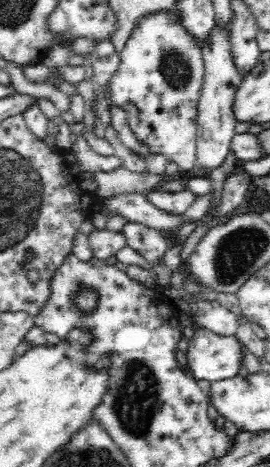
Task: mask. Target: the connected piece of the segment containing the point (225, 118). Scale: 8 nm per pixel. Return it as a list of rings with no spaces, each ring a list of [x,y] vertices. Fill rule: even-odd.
[[[213,27],[208,43],[202,46],[205,62],[204,88],[200,94],[197,115],[196,163],[201,168],[218,168],[225,162],[229,154],[232,138],[236,136],[235,126],[237,117],[234,110],[236,92],[240,88],[243,78],[235,70],[233,58],[229,52],[229,33],[221,27]]]

